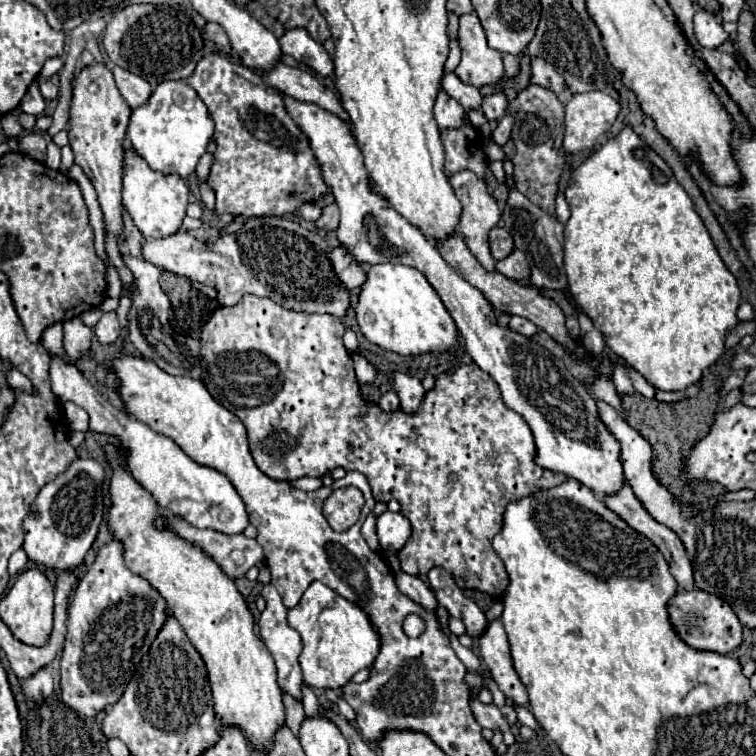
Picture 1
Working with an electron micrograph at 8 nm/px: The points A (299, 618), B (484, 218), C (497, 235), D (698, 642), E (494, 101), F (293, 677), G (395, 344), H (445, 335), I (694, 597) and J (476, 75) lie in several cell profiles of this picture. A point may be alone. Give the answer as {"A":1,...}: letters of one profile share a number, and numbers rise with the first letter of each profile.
{"A":1,"B":2,"C":3,"D":4,"E":5,"F":6,"G":7,"H":7,"I":4,"J":8}

